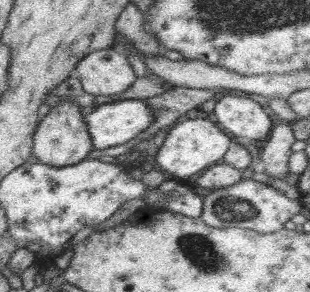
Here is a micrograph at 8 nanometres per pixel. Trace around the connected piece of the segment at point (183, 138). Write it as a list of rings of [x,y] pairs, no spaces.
[[[206,117],[186,119],[168,131],[168,135],[160,147],[155,160],[162,170],[180,179],[188,179],[191,175],[206,170],[212,163],[220,163],[222,157],[232,144],[232,138],[223,129]]]

